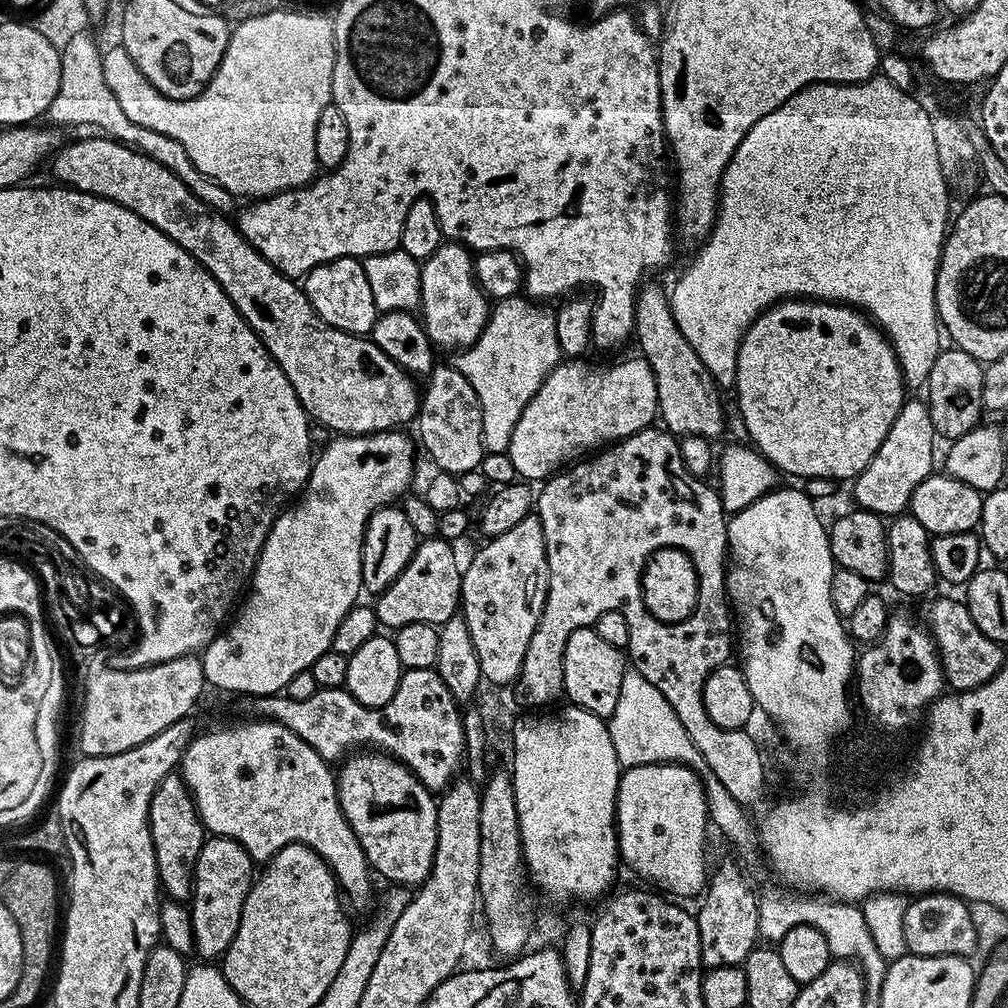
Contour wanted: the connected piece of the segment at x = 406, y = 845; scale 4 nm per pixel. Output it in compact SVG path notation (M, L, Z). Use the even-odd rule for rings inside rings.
M360 750L349 755L339 768L336 797L346 822L360 840L369 869L396 886L421 885L431 874L436 853L437 797L402 761L387 752Z

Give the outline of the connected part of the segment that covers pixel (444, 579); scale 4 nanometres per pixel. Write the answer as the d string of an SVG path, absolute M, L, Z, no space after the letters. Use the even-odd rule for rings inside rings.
M424 538L417 543L416 553L410 558L406 570L394 578L385 592L375 597L376 619L388 630L406 626L410 622L445 624L460 608L460 578L462 564L456 561L456 552L449 541L441 538Z

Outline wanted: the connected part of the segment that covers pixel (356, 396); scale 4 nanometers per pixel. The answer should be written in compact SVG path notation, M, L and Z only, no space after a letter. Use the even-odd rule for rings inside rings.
M92 134L89 136L92 136L89 140L76 140L73 144L65 143L60 151L51 157L50 165L52 164L52 172L60 179L57 181L59 181L61 185L75 188L78 192L85 192L91 196L101 196L110 202L121 204L126 210L130 210L134 214L138 214L142 217L146 222L150 222L150 226L162 230L162 234L166 234L174 243L178 246L182 246L182 250L186 250L190 253L190 255L215 278L218 282L218 286L222 286L222 290L228 295L232 305L240 311L240 315L243 316L248 325L256 331L268 355L278 362L278 366L286 374L286 378L290 378L290 386L294 386L294 390L302 402L304 411L308 413L309 417L311 417L315 423L317 420L318 423L325 424L325 426L332 431L332 434L339 434L341 436L368 436L371 432L390 432L404 426L400 424L410 423L411 425L413 421L417 419L422 397L421 389L416 389L417 381L413 379L409 373L405 372L404 369L398 367L371 338L355 336L349 332L343 332L325 322L314 310L314 306L308 300L308 296L304 293L303 287L301 287L293 277L282 275L273 264L266 262L266 258L262 258L262 254L258 254L258 250L254 246L250 246L250 242L246 242L246 238L240 233L239 228L236 227L235 223L233 223L225 213L216 211L215 208L210 207L206 202L202 202L198 199L198 197L185 186L182 182L182 178L170 174L170 170L166 170L166 166L162 166L162 162L154 162L154 158L150 158L141 152L136 152L124 144L119 144L117 140L109 140L103 135Z

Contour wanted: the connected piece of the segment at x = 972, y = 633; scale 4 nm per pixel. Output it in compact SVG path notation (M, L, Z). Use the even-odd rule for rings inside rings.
M956 600L934 601L928 608L926 627L931 632L933 640L936 641L936 647L940 654L940 665L944 667L944 679L949 689L965 692L971 688L982 686L990 678L994 678L994 674L998 674L1000 667L1006 663L1005 645L998 641L992 641L982 634L982 631L978 630L978 626L974 624L974 619L971 618L967 604L960 600L959 602Z

